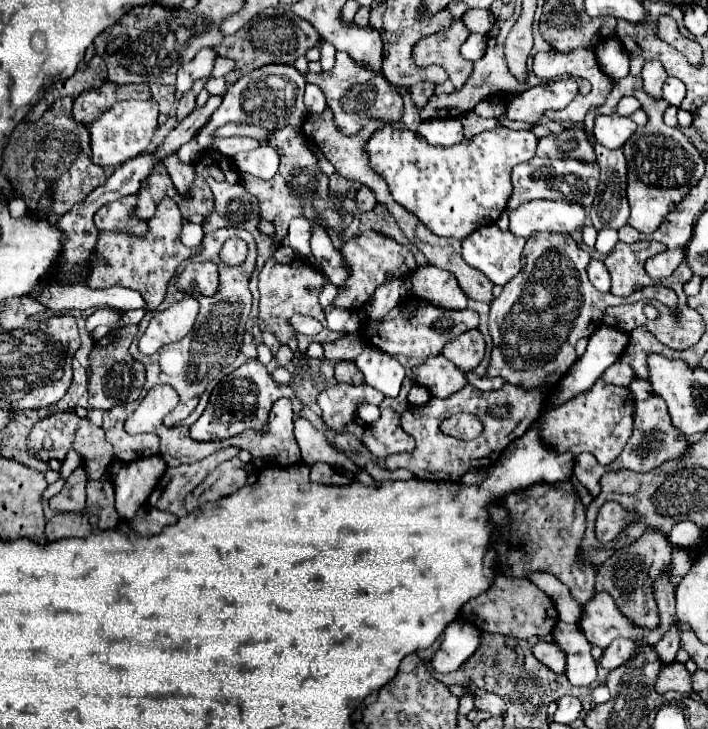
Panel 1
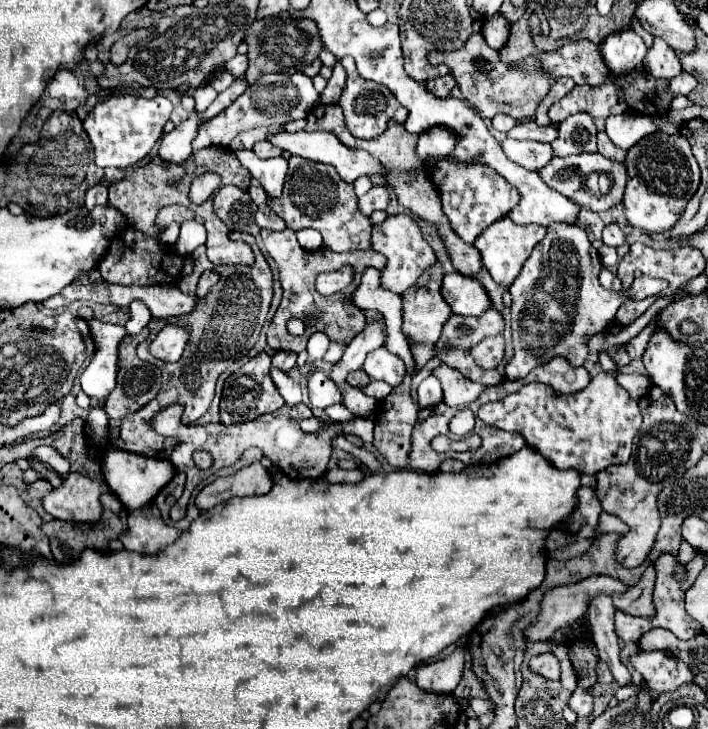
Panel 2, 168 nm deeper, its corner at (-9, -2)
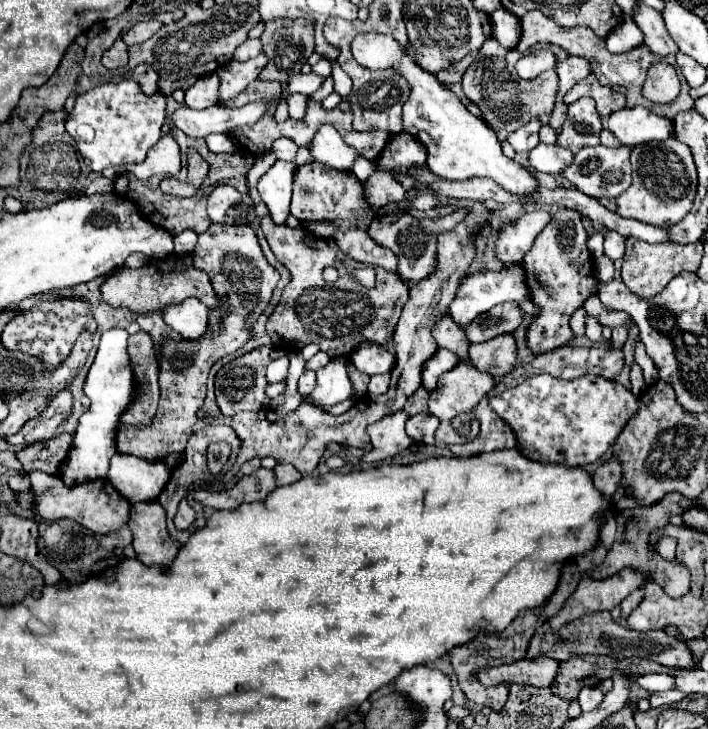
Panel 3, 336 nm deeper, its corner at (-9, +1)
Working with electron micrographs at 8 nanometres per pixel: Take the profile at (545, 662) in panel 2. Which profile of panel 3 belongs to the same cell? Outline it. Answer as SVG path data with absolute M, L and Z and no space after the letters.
M539 658L539 662L519 660L513 664L503 664L499 668L485 668L477 672L477 678L483 686L497 686L497 684L523 684L535 688L551 686L557 674L557 662L551 658Z

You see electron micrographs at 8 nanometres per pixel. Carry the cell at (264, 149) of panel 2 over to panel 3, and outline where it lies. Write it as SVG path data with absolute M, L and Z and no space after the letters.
M279 138L279 140L275 140L273 142L273 148L271 148L275 154L277 154L277 158L281 158L281 160L287 160L287 162L295 162L295 156L297 156L297 150L299 150L299 146L295 144L295 142L291 142L289 138Z

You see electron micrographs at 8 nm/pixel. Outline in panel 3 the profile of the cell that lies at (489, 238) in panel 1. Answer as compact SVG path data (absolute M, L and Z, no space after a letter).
M531 210L517 222L505 224L497 240L497 258L505 266L519 264L547 222L551 222L551 214L547 210Z

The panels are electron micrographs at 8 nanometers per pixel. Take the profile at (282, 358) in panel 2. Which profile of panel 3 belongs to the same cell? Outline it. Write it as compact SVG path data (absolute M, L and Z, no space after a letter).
M277 358L267 366L267 382L275 384L275 382L285 382L287 380L287 370L289 370L289 358Z

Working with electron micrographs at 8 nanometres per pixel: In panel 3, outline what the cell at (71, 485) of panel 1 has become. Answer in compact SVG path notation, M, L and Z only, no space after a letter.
M33 470L27 476L31 482L31 488L37 492L35 510L43 520L55 522L61 518L69 518L69 520L79 522L93 534L111 534L111 532L119 530L121 526L125 526L129 520L131 504L111 486L109 480L91 480L91 482L77 484L73 488L67 488L61 484L61 480L57 480L55 476L49 476L41 470Z

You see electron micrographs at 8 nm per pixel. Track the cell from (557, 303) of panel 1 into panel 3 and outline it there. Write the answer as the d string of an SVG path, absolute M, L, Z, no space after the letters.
M561 208L553 216L553 220L539 232L535 244L523 258L523 268L527 274L527 286L533 304L541 308L541 314L535 316L527 332L527 344L533 354L543 354L547 350L569 344L573 338L573 332L569 328L571 314L581 308L587 296L597 294L599 282L595 282L593 262L585 242L587 232L581 224L581 214L569 208Z

